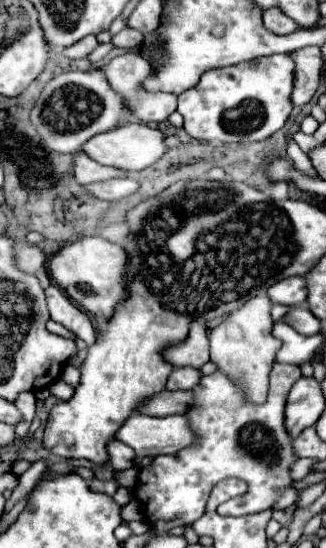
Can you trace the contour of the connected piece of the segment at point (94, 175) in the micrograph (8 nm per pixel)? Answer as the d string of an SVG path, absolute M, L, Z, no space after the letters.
M79 152L75 156L75 178L79 184L93 184L93 182L103 182L103 180L111 180L111 178L127 178L131 176L125 170L117 170L111 166L101 166L97 162L93 162L91 158L87 158L85 152Z

